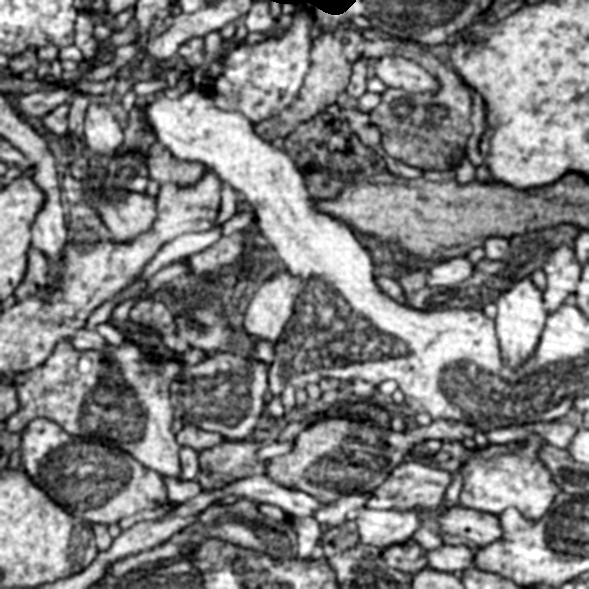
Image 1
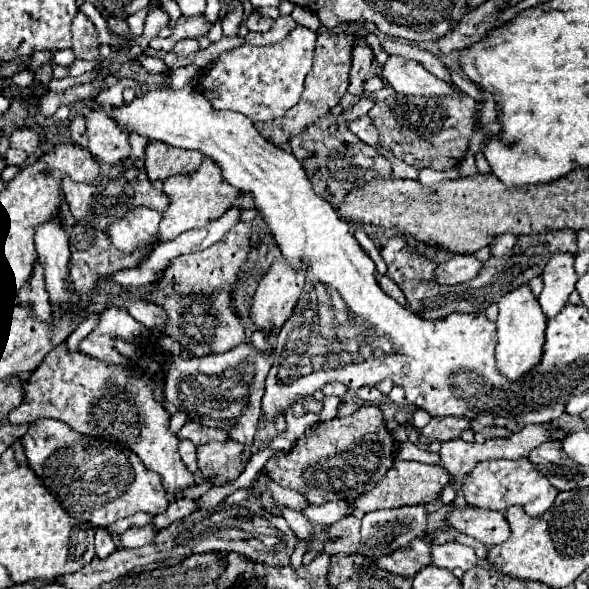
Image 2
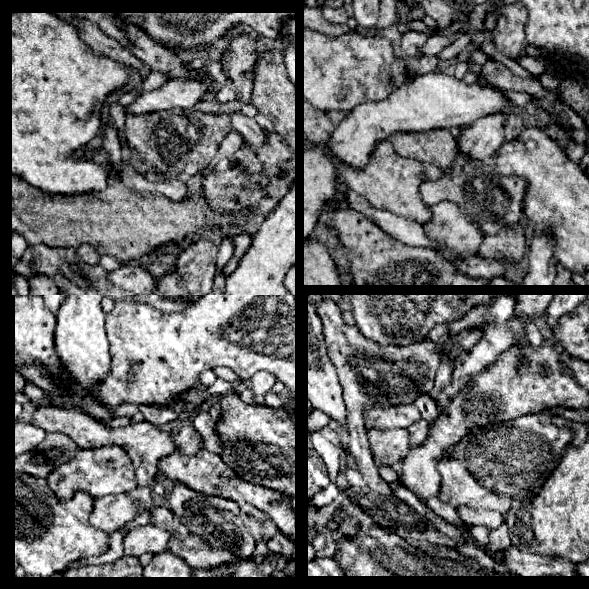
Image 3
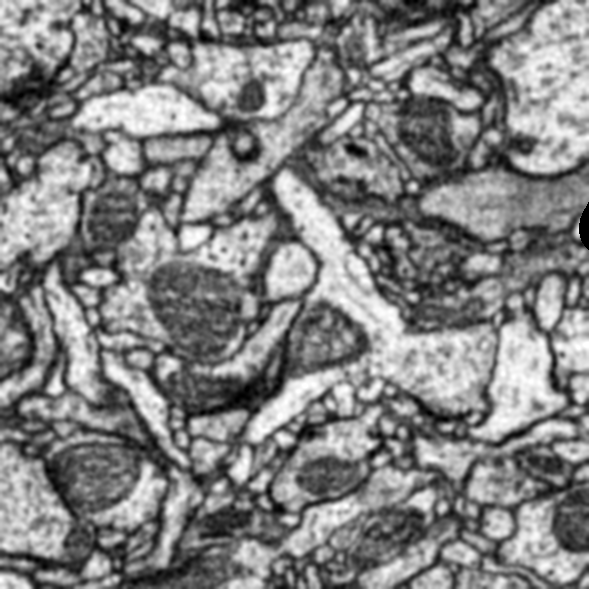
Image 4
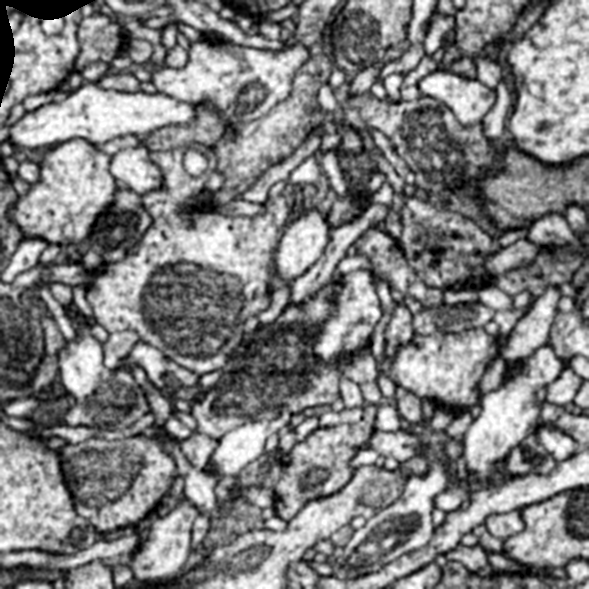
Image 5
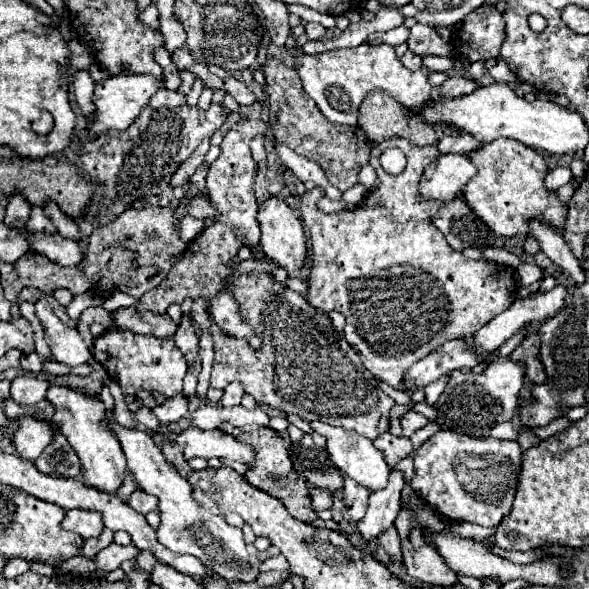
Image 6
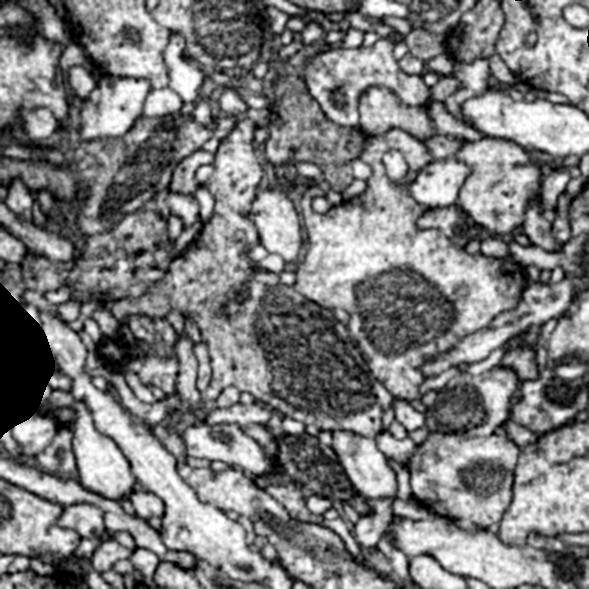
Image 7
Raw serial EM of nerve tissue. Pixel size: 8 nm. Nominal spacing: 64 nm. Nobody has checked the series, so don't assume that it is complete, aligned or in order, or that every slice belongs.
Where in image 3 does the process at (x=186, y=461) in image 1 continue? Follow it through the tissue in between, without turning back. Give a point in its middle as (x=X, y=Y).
(x=417, y=433)

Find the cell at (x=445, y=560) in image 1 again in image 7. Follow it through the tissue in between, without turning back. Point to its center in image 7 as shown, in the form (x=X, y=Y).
(x=104, y=558)

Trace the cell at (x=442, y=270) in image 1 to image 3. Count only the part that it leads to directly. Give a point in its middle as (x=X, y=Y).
(x=133, y=278)

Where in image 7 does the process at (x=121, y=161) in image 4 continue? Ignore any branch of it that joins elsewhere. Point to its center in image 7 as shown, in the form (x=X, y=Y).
(x=437, y=184)

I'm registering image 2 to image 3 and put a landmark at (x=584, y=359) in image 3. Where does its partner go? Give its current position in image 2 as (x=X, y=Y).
(x=17, y=372)

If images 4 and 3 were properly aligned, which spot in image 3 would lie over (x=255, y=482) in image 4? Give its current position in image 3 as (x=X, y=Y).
(x=346, y=469)

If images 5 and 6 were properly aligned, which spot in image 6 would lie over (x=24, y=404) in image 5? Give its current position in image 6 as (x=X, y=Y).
(x=564, y=404)

